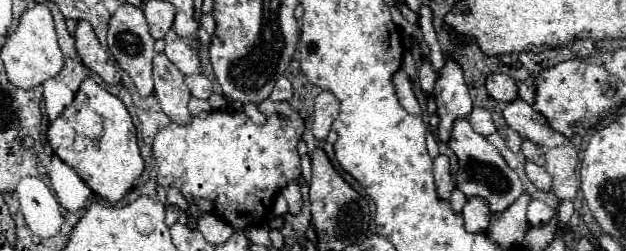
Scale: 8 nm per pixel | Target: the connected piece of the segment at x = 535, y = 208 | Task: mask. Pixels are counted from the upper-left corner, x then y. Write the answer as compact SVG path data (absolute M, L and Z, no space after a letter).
M534 199L534 201L528 205L528 223L530 223L530 227L542 227L542 225L546 225L554 215L556 215L556 209L544 205L544 201L540 201L540 199Z

